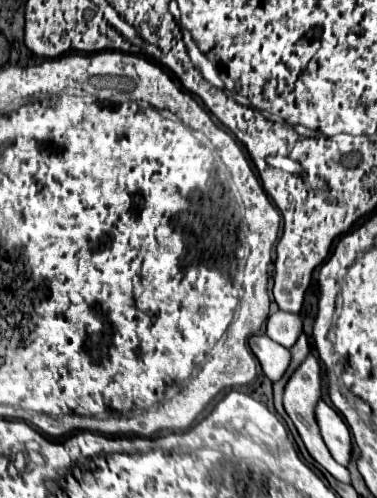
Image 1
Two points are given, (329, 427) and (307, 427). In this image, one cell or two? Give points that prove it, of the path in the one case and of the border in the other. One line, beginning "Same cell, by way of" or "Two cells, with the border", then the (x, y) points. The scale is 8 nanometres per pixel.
Two cells, with the border (322, 400), (318, 403), (315, 412), (320, 433), (332, 457), (340, 465), (347, 467)

